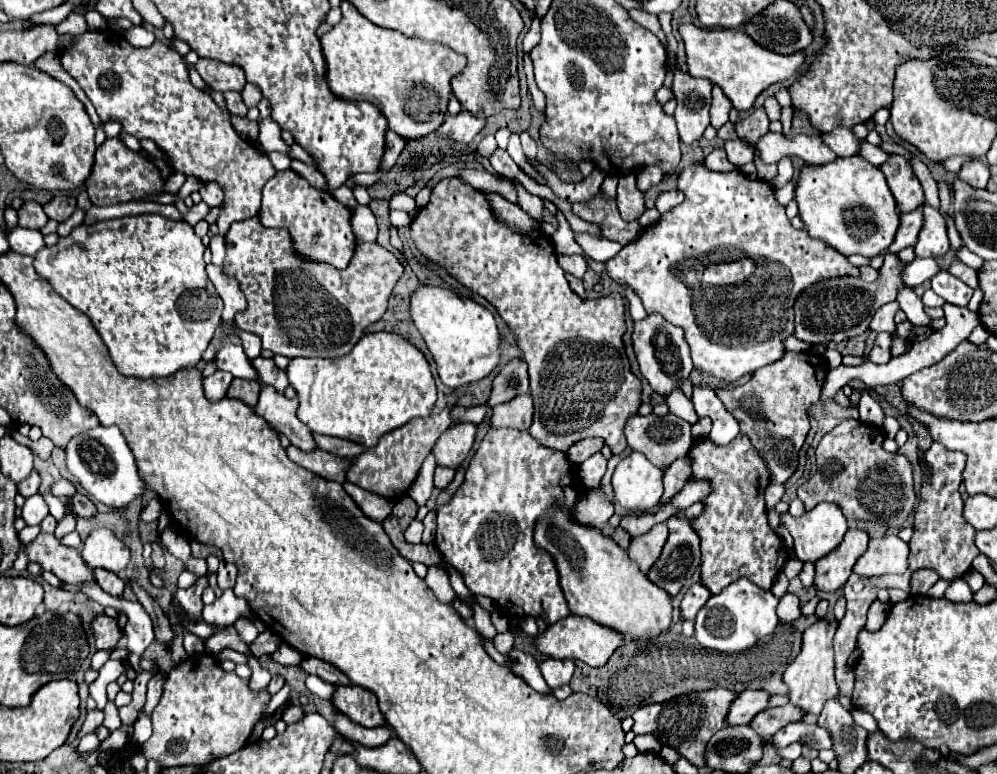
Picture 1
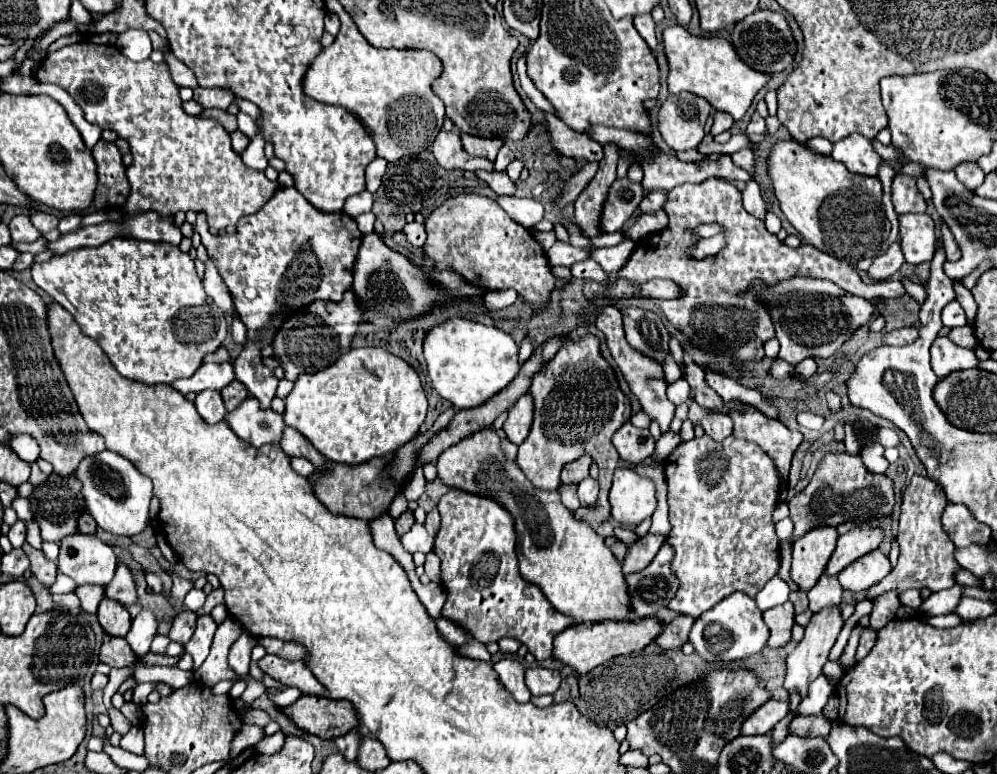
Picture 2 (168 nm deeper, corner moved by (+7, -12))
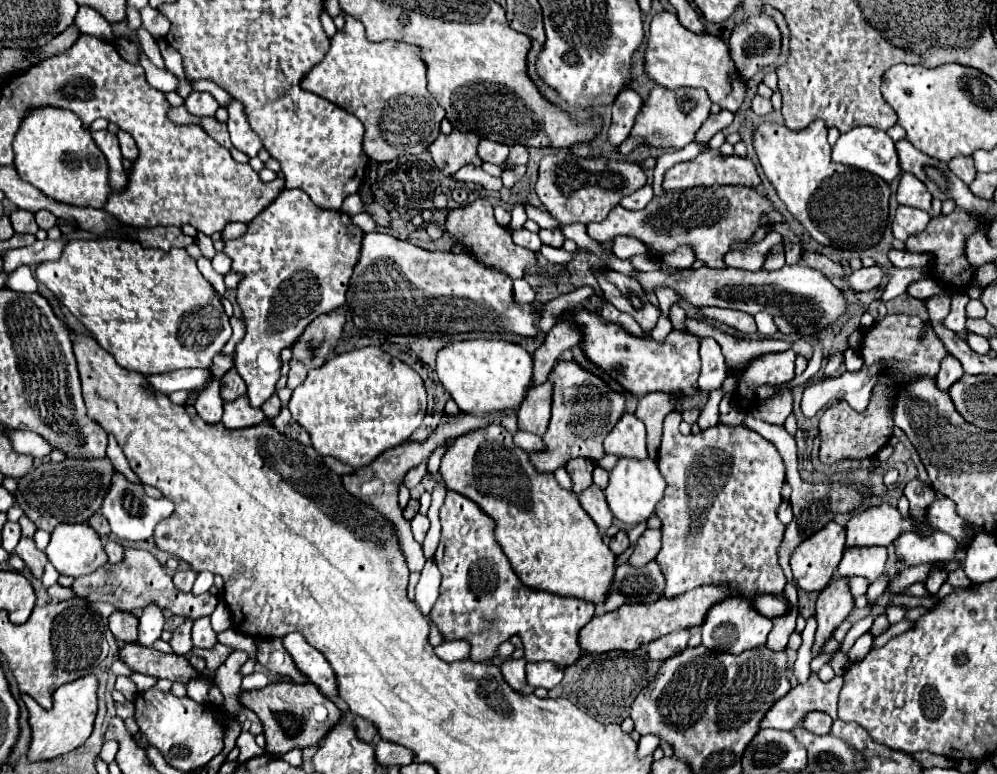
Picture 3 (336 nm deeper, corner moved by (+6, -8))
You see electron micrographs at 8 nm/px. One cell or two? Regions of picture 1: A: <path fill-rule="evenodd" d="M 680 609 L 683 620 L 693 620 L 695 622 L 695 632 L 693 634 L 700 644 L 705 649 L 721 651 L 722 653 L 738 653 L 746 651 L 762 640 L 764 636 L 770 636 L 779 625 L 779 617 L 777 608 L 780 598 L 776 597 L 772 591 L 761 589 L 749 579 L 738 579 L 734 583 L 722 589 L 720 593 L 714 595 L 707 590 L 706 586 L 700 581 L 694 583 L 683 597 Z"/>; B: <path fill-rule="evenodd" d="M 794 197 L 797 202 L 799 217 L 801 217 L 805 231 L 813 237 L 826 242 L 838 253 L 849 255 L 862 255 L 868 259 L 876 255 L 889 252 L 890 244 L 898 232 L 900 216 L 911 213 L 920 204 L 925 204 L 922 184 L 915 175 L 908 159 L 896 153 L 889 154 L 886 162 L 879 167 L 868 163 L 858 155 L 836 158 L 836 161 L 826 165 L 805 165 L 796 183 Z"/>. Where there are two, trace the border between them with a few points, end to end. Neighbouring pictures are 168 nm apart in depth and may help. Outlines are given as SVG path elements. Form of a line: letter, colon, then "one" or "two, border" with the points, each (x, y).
A: two, border (713, 594), (705, 601), (692, 619)
B: two, border (879, 167), (890, 191), (900, 214)

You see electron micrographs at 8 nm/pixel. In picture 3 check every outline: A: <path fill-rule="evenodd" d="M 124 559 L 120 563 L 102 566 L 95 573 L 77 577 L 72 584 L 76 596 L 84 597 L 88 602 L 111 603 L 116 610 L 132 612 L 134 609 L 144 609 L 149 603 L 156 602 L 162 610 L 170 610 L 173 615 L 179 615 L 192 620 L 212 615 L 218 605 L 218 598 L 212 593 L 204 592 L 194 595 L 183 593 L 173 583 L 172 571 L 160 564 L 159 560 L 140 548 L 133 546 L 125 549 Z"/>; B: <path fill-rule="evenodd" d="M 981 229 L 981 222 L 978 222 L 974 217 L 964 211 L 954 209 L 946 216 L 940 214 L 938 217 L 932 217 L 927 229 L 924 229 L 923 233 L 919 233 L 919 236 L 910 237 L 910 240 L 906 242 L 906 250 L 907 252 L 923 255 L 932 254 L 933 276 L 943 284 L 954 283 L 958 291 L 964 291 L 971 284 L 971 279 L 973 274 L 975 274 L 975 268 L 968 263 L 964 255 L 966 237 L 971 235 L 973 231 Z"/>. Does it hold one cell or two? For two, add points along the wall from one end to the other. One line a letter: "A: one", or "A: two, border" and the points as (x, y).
A: one
B: one

